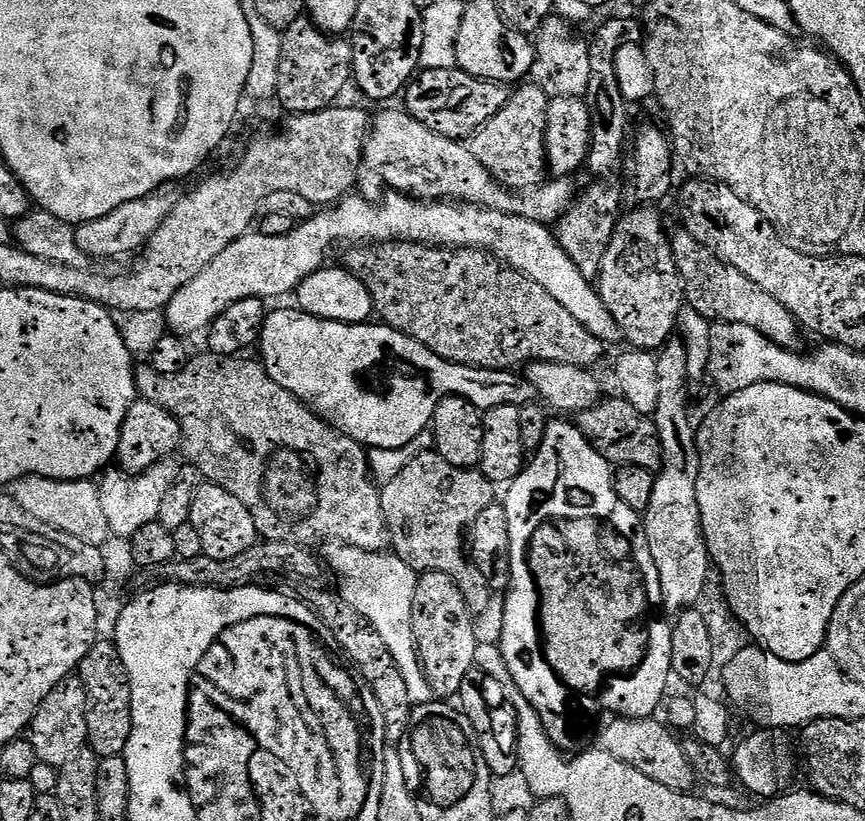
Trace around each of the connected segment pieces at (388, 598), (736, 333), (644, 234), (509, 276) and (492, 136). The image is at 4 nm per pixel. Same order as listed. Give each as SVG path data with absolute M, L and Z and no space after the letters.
M333 543L328 552L327 567L336 571L340 579L339 595L368 625L386 642L386 650L392 656L394 668L405 680L406 690L413 705L433 703L434 693L424 676L424 668L420 665L420 656L416 652L416 639L412 629L412 607L414 606L414 590L418 573L406 562L402 562L395 554L383 552L363 552Z
M728 321L715 323L711 330L711 358L709 360L709 373L713 376L715 384L723 395L732 395L758 384L782 384L797 388L800 384L818 384L822 378L846 378L846 362L834 362L830 350L815 349L811 358L804 358L798 352L773 344L761 332L742 323Z
M651 207L637 208L637 212L632 212L629 216L627 213L619 221L608 249L605 250L598 271L598 278L600 278L598 291L606 310L610 310L610 314L620 325L623 335L632 339L633 349L660 350L673 339L677 331L678 321L686 304L686 292L682 287L677 261L664 256L664 228L660 225L659 218L651 212L653 210Z
M389 242L372 246L356 246L347 253L346 267L356 273L368 287L375 315L391 328L405 332L422 342L434 354L452 364L466 364L470 368L516 370L533 362L569 364L591 369L603 354L605 345L590 334L570 310L560 305L558 298L550 298L538 282L514 271L495 256L478 248L441 248L426 244Z
M528 82L520 87L524 86L525 88L518 90L516 88L509 101L502 106L502 110L494 118L490 118L470 139L474 158L481 160L501 185L512 190L539 188L546 180L544 135L548 132L550 96L539 84Z

